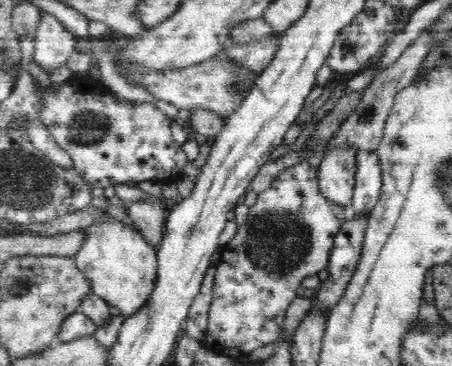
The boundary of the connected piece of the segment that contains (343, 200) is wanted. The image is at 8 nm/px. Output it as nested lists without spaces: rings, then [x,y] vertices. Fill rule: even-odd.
[[[346,146],[344,149],[332,149],[323,154],[323,160],[317,168],[319,191],[328,200],[349,208],[355,187],[356,156],[359,155],[356,146]]]

